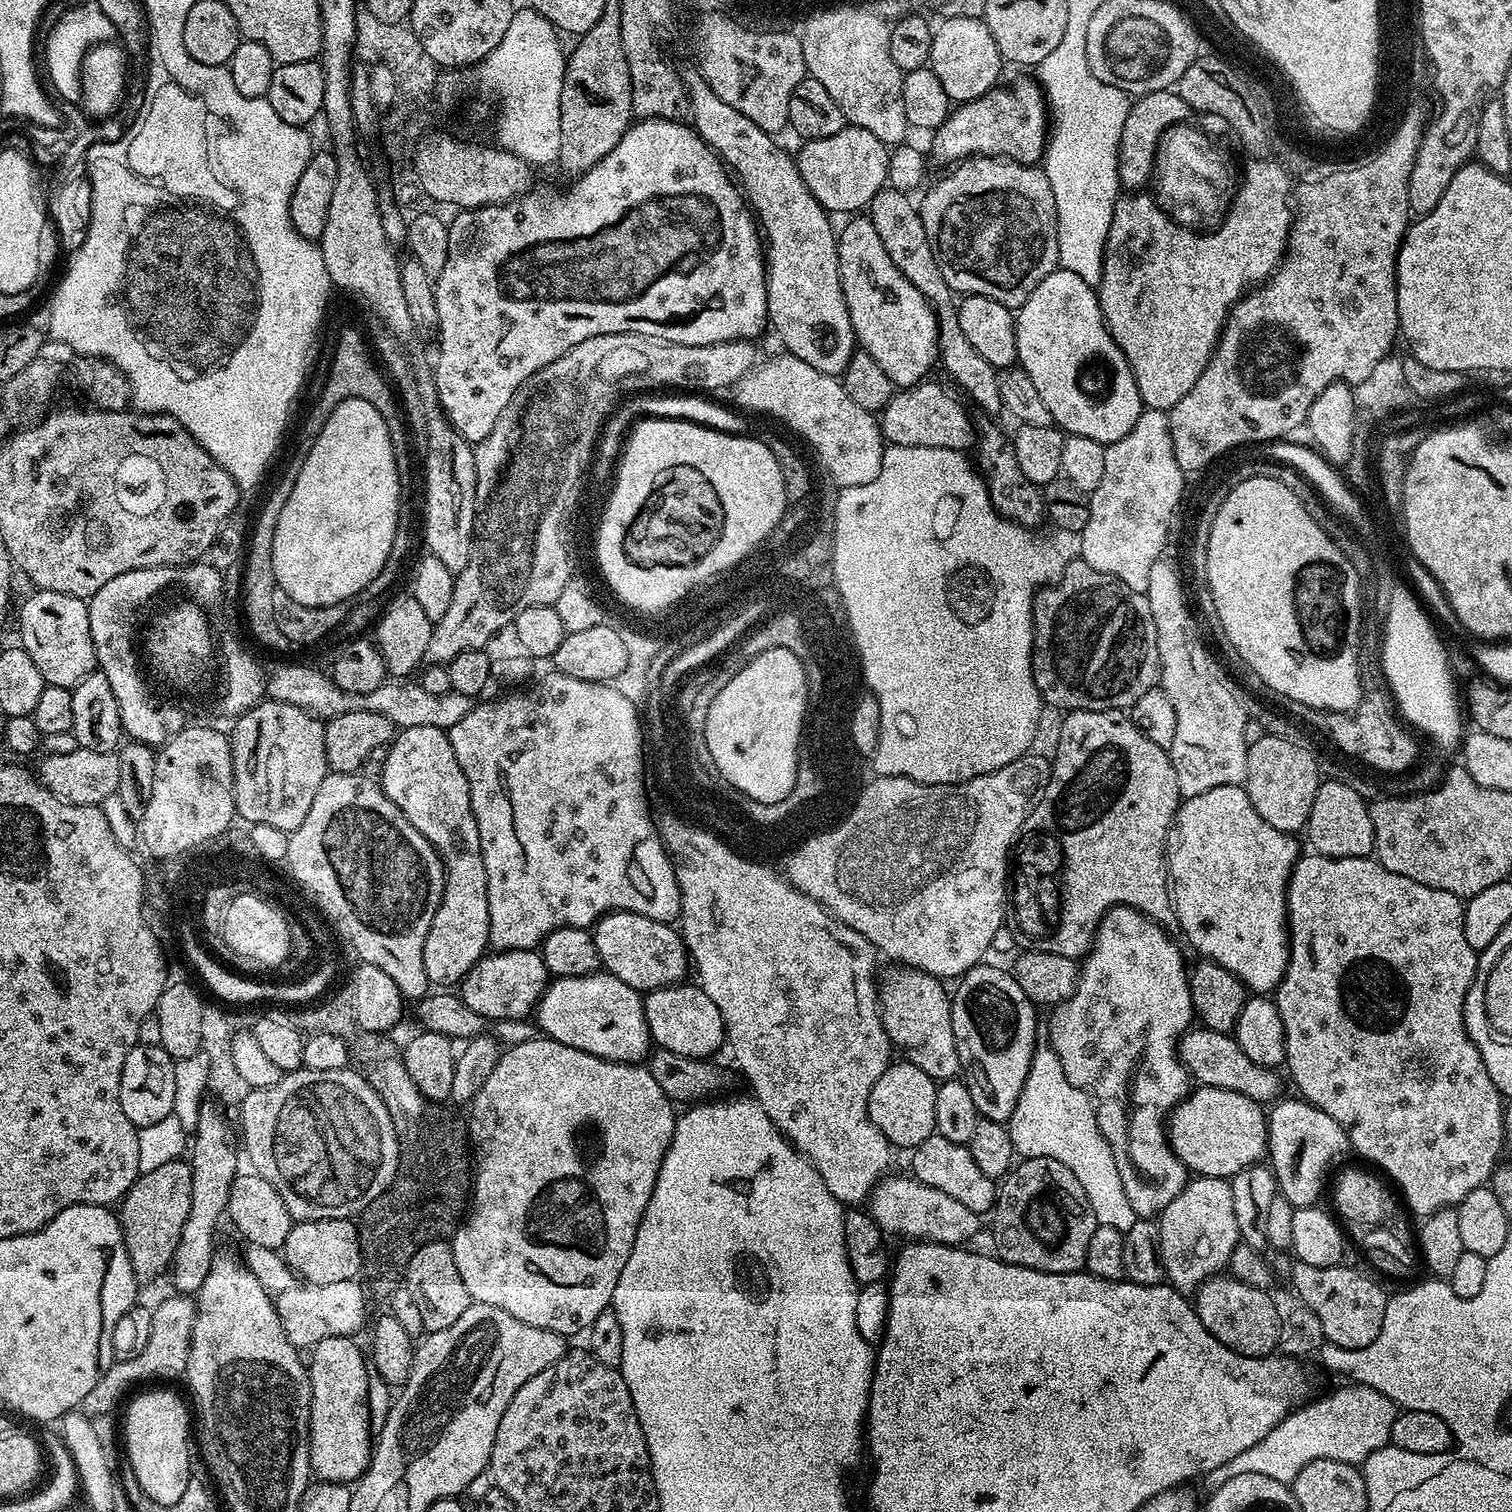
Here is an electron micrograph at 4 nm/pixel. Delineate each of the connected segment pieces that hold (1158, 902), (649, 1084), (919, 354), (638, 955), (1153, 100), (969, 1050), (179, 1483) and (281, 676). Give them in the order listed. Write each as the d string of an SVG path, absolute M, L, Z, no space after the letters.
M1111 708L1105 712L1099 712L1098 710L1072 710L1067 713L1068 716L1060 724L1060 737L1056 740L1056 757L1051 757L1050 763L1052 766L1052 773L1048 775L1048 785L1044 787L1044 791L1040 793L1037 802L1036 809L1028 815L1028 821L1024 824L1024 830L1018 837L1018 843L1014 848L1014 871L1010 876L1010 908L1011 911L1016 911L1016 924L1014 928L1017 933L1022 937L1029 949L1037 952L1049 952L1050 954L1062 954L1066 958L1076 960L1077 958L1083 958L1087 956L1088 951L1092 948L1092 942L1096 939L1096 927L1100 925L1100 920L1103 918L1111 908L1117 908L1119 904L1125 904L1128 908L1136 908L1144 916L1149 916L1151 920L1155 920L1161 928L1165 930L1172 930L1177 927L1176 922L1176 905L1172 903L1172 893L1170 891L1170 877L1168 875L1168 857L1166 855L1166 849L1168 846L1168 834L1172 830L1172 825L1176 819L1176 810L1182 803L1182 797L1178 790L1178 774L1174 774L1174 766L1172 765L1172 757L1167 751L1158 746L1154 746L1154 742L1150 742L1150 738L1146 738L1146 734L1142 734L1142 730L1138 730L1138 726L1133 722L1131 715L1125 714L1123 711Z
M539 1039L524 1040L513 1048L505 1047L500 1053L500 1061L494 1070L490 1070L486 1082L482 1082L482 1090L478 1090L467 1109L468 1139L474 1153L470 1211L451 1237L450 1243L462 1283L475 1303L498 1306L498 1310L514 1314L518 1322L526 1322L530 1326L571 1338L579 1332L580 1335L587 1333L594 1318L609 1311L614 1286L618 1286L618 1274L622 1274L622 1266L626 1266L626 1258L630 1258L642 1214L650 1202L664 1155L674 1138L678 1112L672 1109L675 1108L673 1101L668 1099L662 1086L654 1082L654 1074L643 1063L619 1064L594 1054L586 1054L582 1050L574 1050L574 1046L566 1046L557 1040Z
M860 214L838 232L836 249L840 259L840 281L842 294L846 302L846 310L850 314L852 329L856 335L857 345L882 366L886 378L890 378L897 389L911 388L913 384L921 383L932 367L937 367L940 359L940 331L936 325L936 315L930 302L890 262L890 254L886 254L886 246L882 246L882 238L878 238L878 230L874 230L867 215Z
M610 912L597 920L592 932L594 946L598 946L603 971L626 982L626 986L641 994L655 988L679 984L690 972L690 957L684 938L672 924L663 924L633 912Z
M1174 90L1163 92L1148 92L1146 95L1132 100L1132 108L1126 114L1126 126L1122 126L1120 139L1120 182L1125 189L1140 190L1154 172L1157 163L1157 148L1164 136L1164 132L1173 124L1187 121L1190 109L1186 102Z
M978 963L959 977L957 984L960 985L950 996L952 1025L962 1076L974 1098L974 1106L983 1119L1004 1124L1018 1106L1026 1074L1030 1074L1032 1056L1038 1047L1038 1008L1026 998L1011 971L1003 972L988 963Z
M144 1392L133 1398L128 1408L128 1421L122 1424L122 1440L124 1436L128 1443L127 1463L134 1466L138 1486L154 1504L170 1506L186 1494L193 1468L188 1461L190 1408L185 1404L172 1392Z
M284 664L273 672L271 669L266 680L266 692L271 699L290 702L290 706L306 708L311 716L318 716L325 722L338 714L366 710L382 714L400 730L414 726L434 726L447 730L454 726L454 722L466 718L466 714L470 714L470 710L474 707L473 697L454 691L446 694L429 694L416 682L385 682L382 686L378 686L378 690L370 690L370 694L350 694L343 692L332 681L327 671L319 672L318 669L307 668L304 664Z

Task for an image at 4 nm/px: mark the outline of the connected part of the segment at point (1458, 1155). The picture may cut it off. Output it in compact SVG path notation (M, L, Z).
M1304 854L1292 867L1292 876L1288 880L1288 927L1290 955L1286 974L1275 990L1274 999L1278 1014L1282 1014L1282 1026L1286 1030L1286 1069L1288 1068L1297 1090L1300 1091L1297 1093L1318 1110L1330 1114L1330 1118L1334 1118L1334 1122L1338 1122L1342 1130L1346 1130L1351 1151L1365 1156L1370 1163L1377 1164L1372 1166L1379 1169L1398 1192L1400 1187L1409 1210L1416 1218L1429 1216L1443 1208L1456 1208L1464 1201L1466 1194L1485 1187L1491 1181L1492 1171L1498 1166L1499 1160L1496 1159L1499 1158L1500 1151L1505 1151L1506 1148L1505 1101L1494 1082L1490 1082L1490 1074L1486 1074L1486 1066L1474 1042L1470 1042L1470 1034L1466 1034L1462 1014L1466 990L1470 990L1476 977L1478 954L1470 946L1470 942L1466 942L1464 904L1461 897L1446 890L1422 886L1422 882L1414 882L1402 874L1394 874L1375 858L1330 858Z

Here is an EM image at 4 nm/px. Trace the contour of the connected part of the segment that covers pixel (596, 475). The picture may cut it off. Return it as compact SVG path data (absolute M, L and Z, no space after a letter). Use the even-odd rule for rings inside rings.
M632 394L621 399L616 409L608 415L600 430L600 439L596 441L596 451L590 465L590 476L598 483L607 485L613 479L626 443L630 429L642 420L689 420L691 424L702 424L705 428L714 428L717 432L732 432L740 420L732 412L727 412L720 404L711 404L700 394Z

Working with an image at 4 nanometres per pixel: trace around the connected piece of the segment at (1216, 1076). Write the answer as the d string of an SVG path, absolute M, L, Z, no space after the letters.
M1203 1026L1189 1028L1180 1039L1180 1063L1197 1085L1234 1090L1238 1094L1246 1094L1246 1098L1258 1102L1261 1106L1271 1105L1281 1099L1283 1093L1280 1092L1284 1088L1283 1082L1280 1081L1281 1073L1250 1062L1250 1058L1242 1054L1235 1035L1226 1032L1210 1030Z

